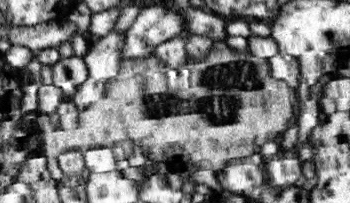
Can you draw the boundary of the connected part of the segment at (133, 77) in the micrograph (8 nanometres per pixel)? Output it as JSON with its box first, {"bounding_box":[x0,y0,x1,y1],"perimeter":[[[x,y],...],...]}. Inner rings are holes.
{"bounding_box":[34,42,297,180],"perimeter":[[[226,42],[220,43],[218,46],[212,48],[208,54],[201,60],[189,60],[188,62],[181,65],[182,68],[186,68],[190,72],[190,86],[186,90],[176,90],[174,94],[169,94],[168,90],[168,72],[169,68],[156,53],[147,54],[142,58],[133,59],[123,59],[122,64],[120,64],[120,72],[114,78],[111,78],[106,83],[106,90],[104,93],[104,98],[101,98],[99,102],[93,103],[88,106],[86,110],[79,112],[79,122],[77,128],[74,130],[61,130],[51,127],[49,122],[49,117],[40,114],[36,118],[34,123],[34,128],[38,131],[38,137],[40,137],[41,149],[44,151],[44,155],[47,158],[47,168],[52,175],[52,179],[60,180],[64,174],[57,164],[57,156],[66,152],[68,150],[75,150],[76,152],[86,152],[86,150],[92,150],[92,148],[108,148],[113,149],[113,145],[116,142],[130,140],[133,144],[139,147],[143,151],[145,158],[150,158],[152,162],[169,162],[170,160],[179,159],[185,164],[198,166],[199,169],[212,169],[212,171],[222,170],[233,159],[239,159],[245,156],[250,156],[252,153],[259,153],[261,147],[268,143],[273,142],[280,138],[286,130],[293,126],[297,126],[297,118],[294,117],[294,102],[292,102],[292,90],[284,81],[276,80],[271,75],[271,68],[268,59],[254,55],[250,50],[235,50],[227,45]]]}

